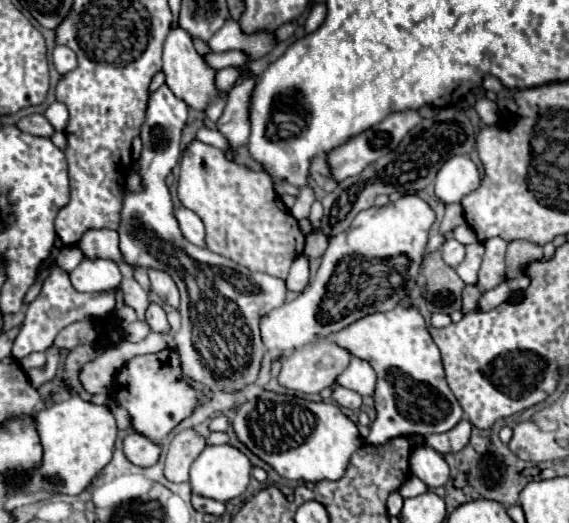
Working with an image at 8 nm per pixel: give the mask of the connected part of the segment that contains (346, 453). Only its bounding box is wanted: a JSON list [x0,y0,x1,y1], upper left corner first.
[233,388,363,482]

